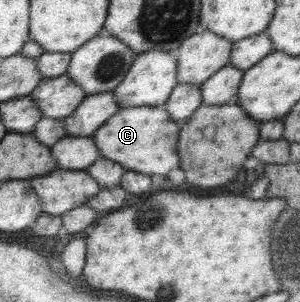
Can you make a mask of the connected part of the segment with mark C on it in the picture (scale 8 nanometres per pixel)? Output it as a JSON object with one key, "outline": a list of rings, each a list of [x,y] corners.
{"outline":[[[164,105],[120,108],[91,136],[102,157],[120,164],[127,171],[141,172],[147,176],[165,176],[179,166],[177,138],[179,126],[171,120]]]}

